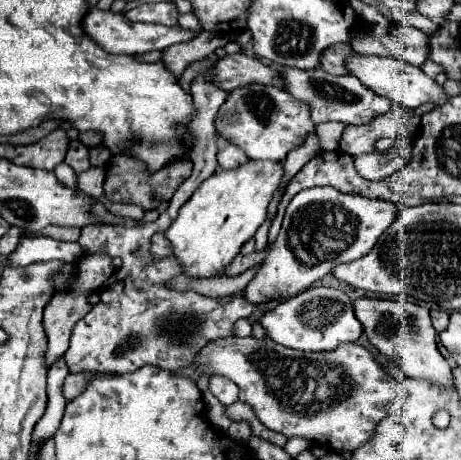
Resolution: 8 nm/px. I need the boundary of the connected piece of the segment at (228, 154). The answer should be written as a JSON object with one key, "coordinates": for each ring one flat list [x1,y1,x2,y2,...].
{"coordinates":[[225,144,225,146,221,146,221,150,217,152,217,162,219,162,219,166,223,166,223,168,235,168,237,164,247,162,247,156,245,156,237,146]]}

